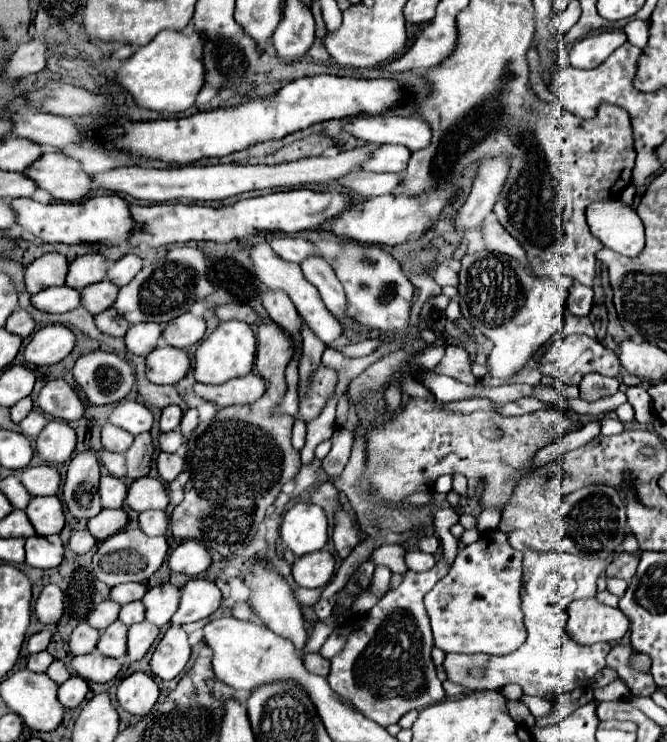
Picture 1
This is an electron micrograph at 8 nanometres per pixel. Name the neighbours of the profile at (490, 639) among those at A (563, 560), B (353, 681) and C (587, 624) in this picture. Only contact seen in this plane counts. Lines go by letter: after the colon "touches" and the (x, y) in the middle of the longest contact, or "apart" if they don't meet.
A: touches (522, 621)
B: touches (425, 607)
C: apart

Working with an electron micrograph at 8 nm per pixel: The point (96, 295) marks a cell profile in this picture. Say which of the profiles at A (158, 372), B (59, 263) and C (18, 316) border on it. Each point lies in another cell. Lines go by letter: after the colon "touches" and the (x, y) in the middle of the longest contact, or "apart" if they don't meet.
A: apart
B: apart
C: apart

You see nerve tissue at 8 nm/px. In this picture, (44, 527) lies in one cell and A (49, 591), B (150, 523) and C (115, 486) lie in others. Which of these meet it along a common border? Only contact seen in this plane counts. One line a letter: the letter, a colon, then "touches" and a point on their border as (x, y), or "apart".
A: apart
B: apart
C: apart

